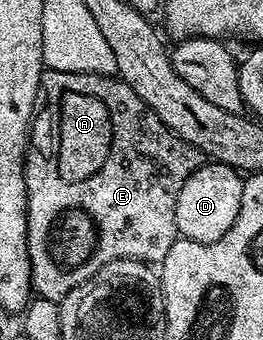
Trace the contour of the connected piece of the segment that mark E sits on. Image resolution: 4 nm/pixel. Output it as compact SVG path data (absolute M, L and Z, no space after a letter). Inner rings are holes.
M64 72L63 84L71 84L69 92L75 88L91 88L91 95L97 98L97 101L103 102L106 110L108 110L111 119L111 147L108 150L108 156L105 158L104 164L91 177L85 178L87 184L83 184L83 200L87 200L87 208L71 208L71 212L63 212L63 208L43 208L44 203L41 198L34 201L39 207L39 212L33 212L27 209L27 246L29 248L29 262L31 263L31 287L36 297L45 300L54 300L56 302L65 299L69 294L69 290L73 290L77 286L81 286L81 282L85 282L93 274L114 260L141 260L145 264L152 266L158 265L165 258L165 254L169 254L169 246L173 246L177 239L175 230L175 199L181 190L181 186L198 168L205 162L203 153L198 152L193 146L189 146L177 134L173 134L163 125L161 118L157 118L157 114L153 114L153 110L149 110L149 106L145 106L145 102L141 102L141 98L137 98L137 94L133 94L133 90L121 80L118 75L102 76L101 74L77 74L76 72Z

